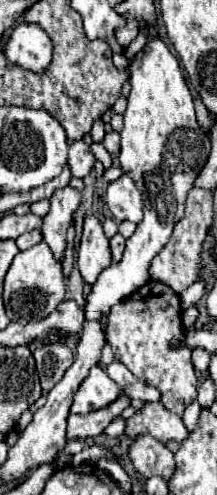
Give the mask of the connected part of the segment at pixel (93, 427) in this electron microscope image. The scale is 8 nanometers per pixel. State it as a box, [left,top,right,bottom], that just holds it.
[67,394,131,440]

